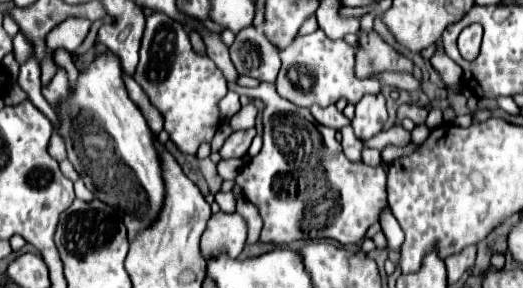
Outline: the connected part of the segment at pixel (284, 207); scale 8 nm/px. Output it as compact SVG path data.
M261 82L257 88L241 90L241 94L257 96L265 104L263 148L235 180L243 196L261 212L261 242L283 244L307 238L333 238L343 246L351 246L363 240L367 228L379 220L379 212L387 206L385 168L349 162L335 138L335 130L317 124L307 108L297 108L281 98L275 84Z

